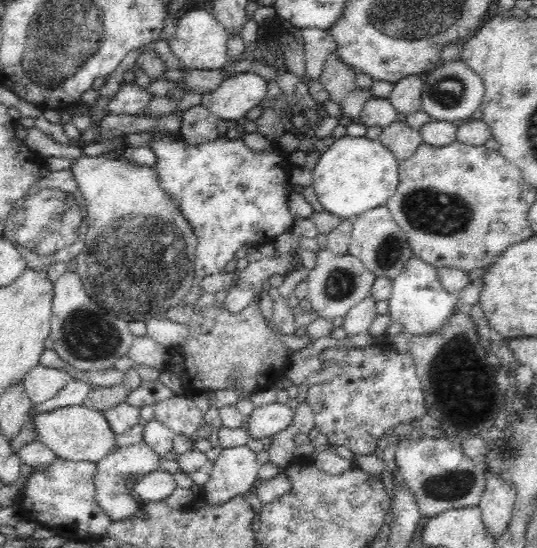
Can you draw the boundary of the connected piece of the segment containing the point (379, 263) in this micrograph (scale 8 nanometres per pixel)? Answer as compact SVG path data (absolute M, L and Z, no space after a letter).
M382 205L358 217L351 231L348 254L362 260L364 267L376 277L388 277L393 280L404 269L406 261L413 256L413 251L404 231L392 218L388 207Z

